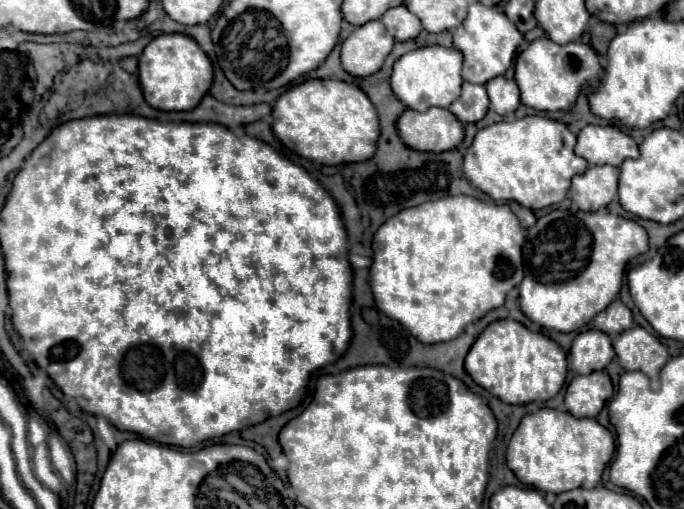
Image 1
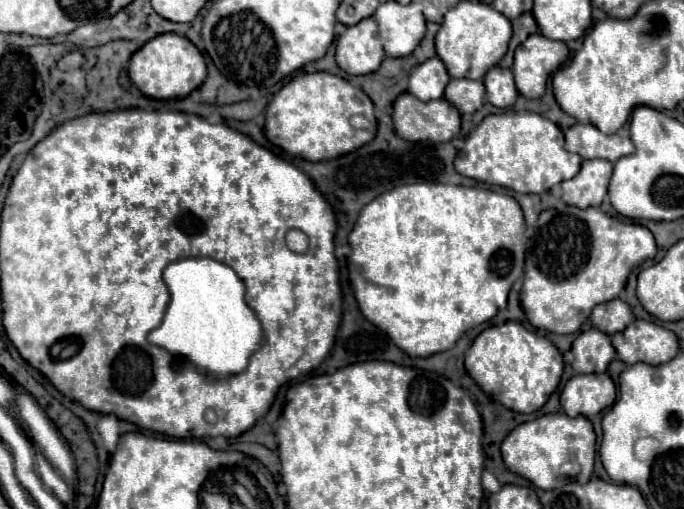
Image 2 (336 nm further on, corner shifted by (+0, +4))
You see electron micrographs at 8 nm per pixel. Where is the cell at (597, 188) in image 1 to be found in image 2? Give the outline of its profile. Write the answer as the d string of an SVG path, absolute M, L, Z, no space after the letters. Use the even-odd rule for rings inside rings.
M584 160L580 172L564 180L562 186L562 200L568 206L588 208L600 206L608 192L608 182L612 176L612 162L608 160Z

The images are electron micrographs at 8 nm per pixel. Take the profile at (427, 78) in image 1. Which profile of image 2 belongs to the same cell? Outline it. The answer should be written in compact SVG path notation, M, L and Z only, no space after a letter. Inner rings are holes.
M430 58L412 70L408 92L424 102L436 100L436 98L444 96L444 88L448 84L448 80L450 80L450 76L448 76L442 60Z

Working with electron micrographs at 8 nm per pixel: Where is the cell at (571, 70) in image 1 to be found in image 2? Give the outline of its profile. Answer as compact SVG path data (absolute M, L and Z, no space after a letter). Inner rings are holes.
M542 34L528 36L514 54L512 72L518 92L526 98L540 98L550 74L566 62L568 54L570 52L564 42L548 40Z

